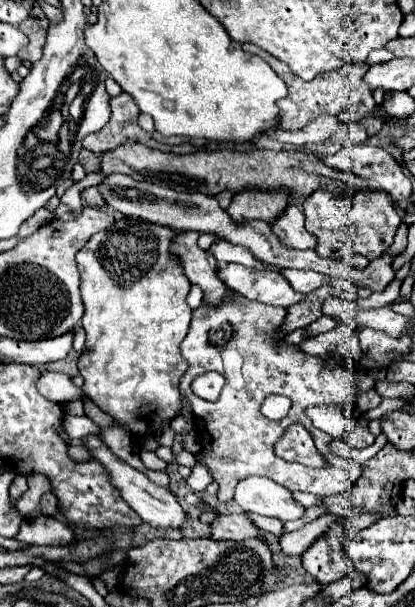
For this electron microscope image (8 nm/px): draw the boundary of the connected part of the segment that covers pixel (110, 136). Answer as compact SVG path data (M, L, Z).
M121 94L111 98L111 120L103 126L103 130L95 132L95 136L87 136L83 140L83 148L91 150L91 152L107 152L107 150L115 150L115 146L121 146L121 142L133 140L139 142L143 146L149 148L157 148L163 152L179 152L179 154L187 154L187 152L195 152L197 148L191 144L183 144L183 146L163 146L159 142L155 142L147 132L143 132L137 124L137 116L139 116L139 106L133 102L133 98L129 94Z

